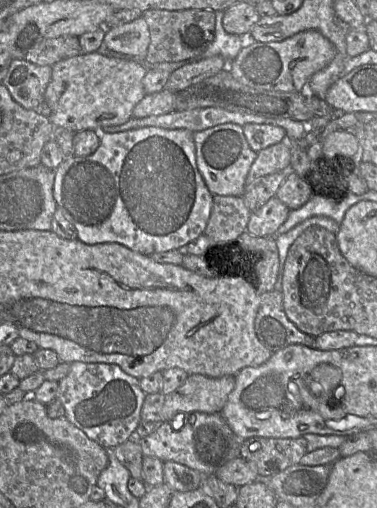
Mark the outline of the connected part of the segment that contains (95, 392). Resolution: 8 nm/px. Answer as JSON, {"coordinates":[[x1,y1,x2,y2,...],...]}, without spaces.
{"coordinates":[[78,361,70,365,69,373,58,382,56,396,65,409,64,417,105,449,113,449,129,440,141,422,141,409,146,396,140,387,140,380,125,373,117,364]]}

